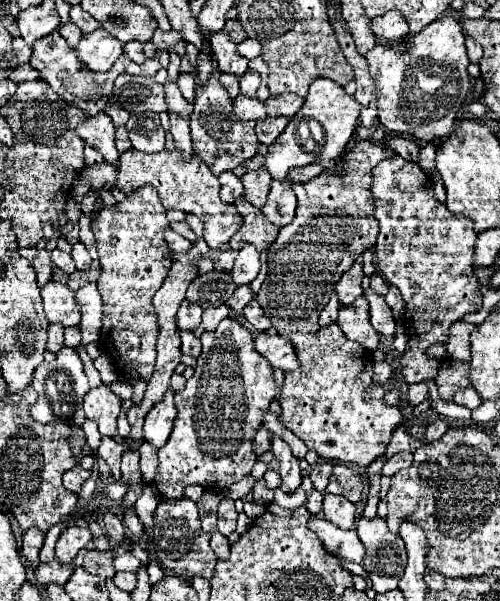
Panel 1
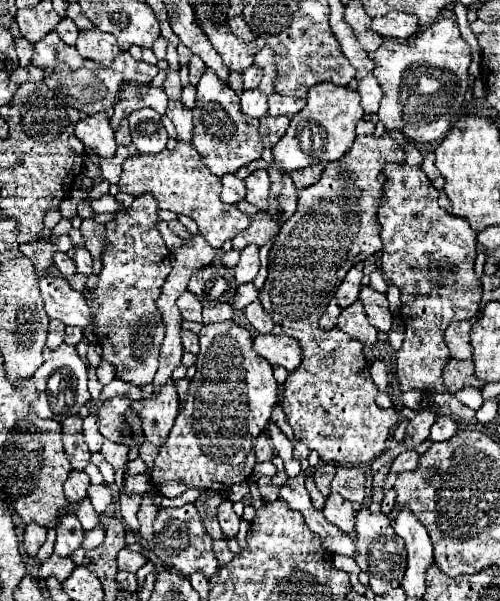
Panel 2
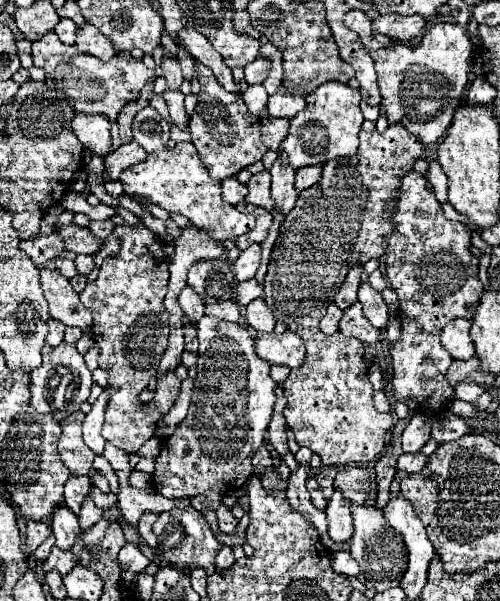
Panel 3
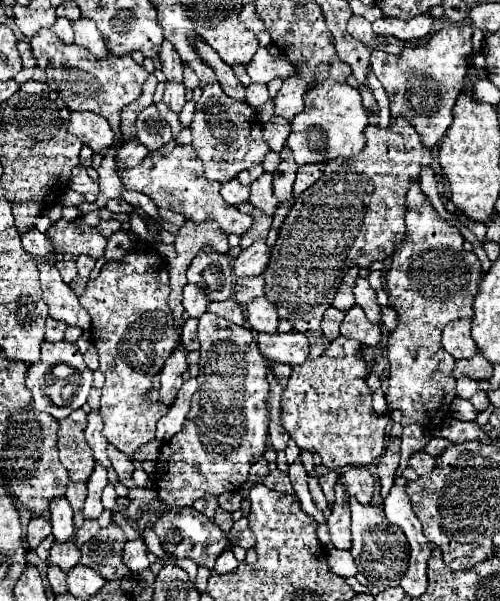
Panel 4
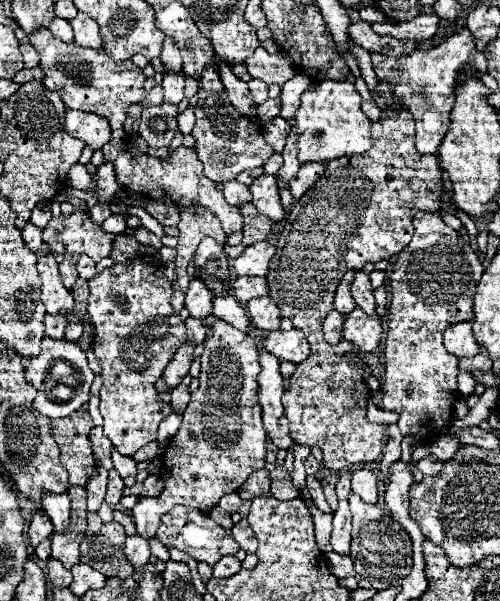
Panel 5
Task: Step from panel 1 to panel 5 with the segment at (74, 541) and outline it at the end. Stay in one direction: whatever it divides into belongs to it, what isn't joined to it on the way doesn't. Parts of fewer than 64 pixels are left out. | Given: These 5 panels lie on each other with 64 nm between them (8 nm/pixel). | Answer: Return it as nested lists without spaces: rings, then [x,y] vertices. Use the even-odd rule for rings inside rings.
[[[48,494],[42,502],[44,512],[54,524],[54,532],[64,532],[70,522],[70,498],[66,494]]]

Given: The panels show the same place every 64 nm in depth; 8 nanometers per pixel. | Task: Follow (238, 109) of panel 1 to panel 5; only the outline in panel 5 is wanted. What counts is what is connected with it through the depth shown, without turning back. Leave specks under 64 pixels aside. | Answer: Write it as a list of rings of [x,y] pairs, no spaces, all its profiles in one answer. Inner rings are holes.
[[[250,80],[248,88],[254,104],[262,104],[264,100],[268,100],[268,86],[262,80]]]

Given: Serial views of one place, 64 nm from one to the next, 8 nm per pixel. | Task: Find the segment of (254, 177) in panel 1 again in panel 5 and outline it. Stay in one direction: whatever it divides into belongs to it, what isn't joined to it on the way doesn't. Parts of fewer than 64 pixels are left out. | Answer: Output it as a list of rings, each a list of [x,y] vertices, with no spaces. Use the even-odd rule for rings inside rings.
[[[270,174],[258,176],[250,186],[250,192],[252,192],[252,204],[258,208],[260,214],[268,216],[274,222],[280,222],[284,218],[284,208],[280,204],[276,188],[276,176]]]

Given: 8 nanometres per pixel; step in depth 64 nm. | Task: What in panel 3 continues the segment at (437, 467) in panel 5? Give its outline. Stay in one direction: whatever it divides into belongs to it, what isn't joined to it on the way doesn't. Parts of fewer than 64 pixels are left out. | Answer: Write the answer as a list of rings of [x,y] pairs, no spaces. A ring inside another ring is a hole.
[[[406,452],[398,458],[396,462],[396,468],[398,470],[404,470],[404,472],[420,472],[426,464],[426,456],[422,452]]]

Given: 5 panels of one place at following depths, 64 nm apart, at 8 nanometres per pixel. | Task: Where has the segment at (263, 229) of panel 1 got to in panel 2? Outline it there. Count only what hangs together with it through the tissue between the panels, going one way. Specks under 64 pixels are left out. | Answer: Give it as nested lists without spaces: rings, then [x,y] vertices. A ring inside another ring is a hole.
[[[240,200],[240,202],[236,204],[236,208],[250,216],[250,228],[244,230],[244,232],[240,232],[240,234],[236,234],[236,236],[232,238],[232,246],[234,246],[236,250],[242,250],[242,248],[248,246],[248,244],[264,246],[264,244],[268,244],[268,242],[278,234],[278,228],[280,228],[280,226],[278,226],[266,212],[254,208],[254,206],[248,204],[246,200]]]

